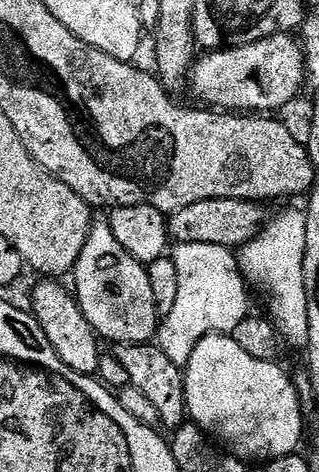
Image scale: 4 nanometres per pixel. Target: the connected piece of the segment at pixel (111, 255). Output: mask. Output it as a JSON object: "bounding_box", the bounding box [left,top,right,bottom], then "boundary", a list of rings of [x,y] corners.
{"bounding_box":[74,221,158,344],"boundary":[[[93,221],[88,232],[88,239],[76,260],[74,277],[76,277],[75,301],[79,303],[85,320],[101,339],[109,338],[112,344],[121,342],[151,343],[158,334],[158,314],[156,318],[156,290],[152,287],[152,278],[148,275],[149,267],[139,262],[118,240],[114,240],[114,232],[109,228],[107,221]]]}

